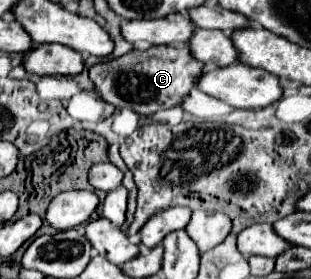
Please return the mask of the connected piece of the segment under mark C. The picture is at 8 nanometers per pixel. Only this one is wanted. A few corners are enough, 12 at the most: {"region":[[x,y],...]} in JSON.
{"region":[[156,45],[98,63],[100,97],[146,117],[178,107],[206,71]]}

